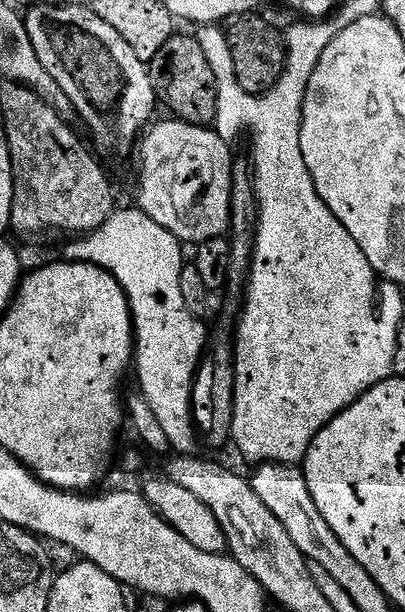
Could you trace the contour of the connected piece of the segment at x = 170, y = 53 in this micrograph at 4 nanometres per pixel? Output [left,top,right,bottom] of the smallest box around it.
[148,30,216,125]

